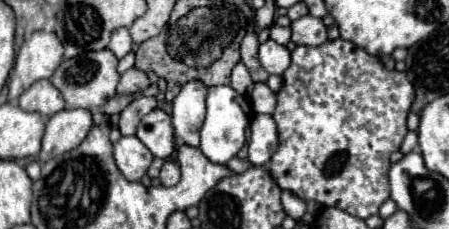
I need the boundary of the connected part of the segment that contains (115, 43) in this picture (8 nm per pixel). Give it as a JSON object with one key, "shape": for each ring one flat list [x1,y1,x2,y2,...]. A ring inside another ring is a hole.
{"shape":[[116,29,116,31,112,33,112,41,110,41,108,49,110,49,118,59,122,59,126,53,130,53,130,49,132,49,132,37,130,37,128,29]]}

